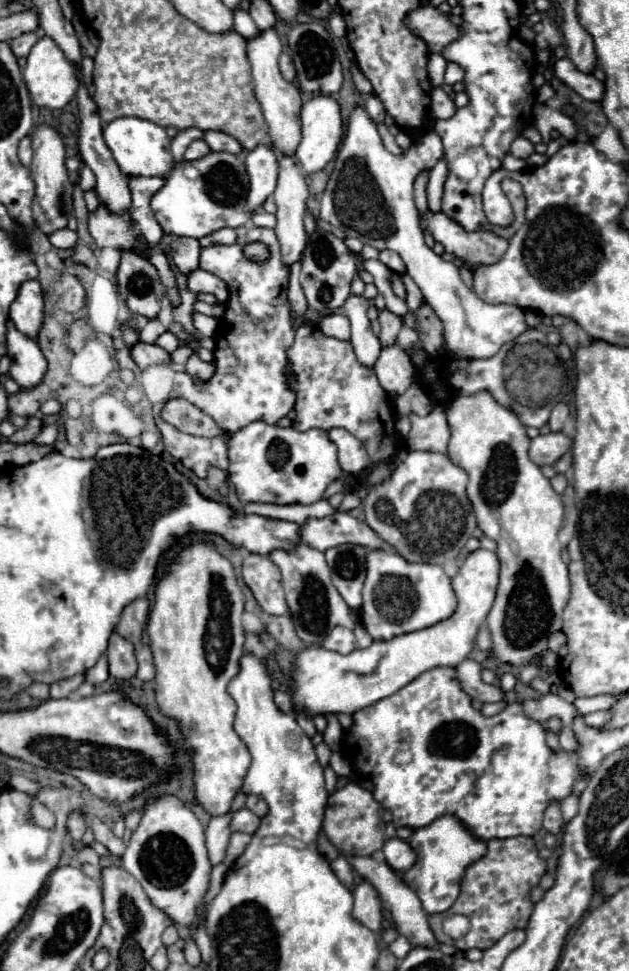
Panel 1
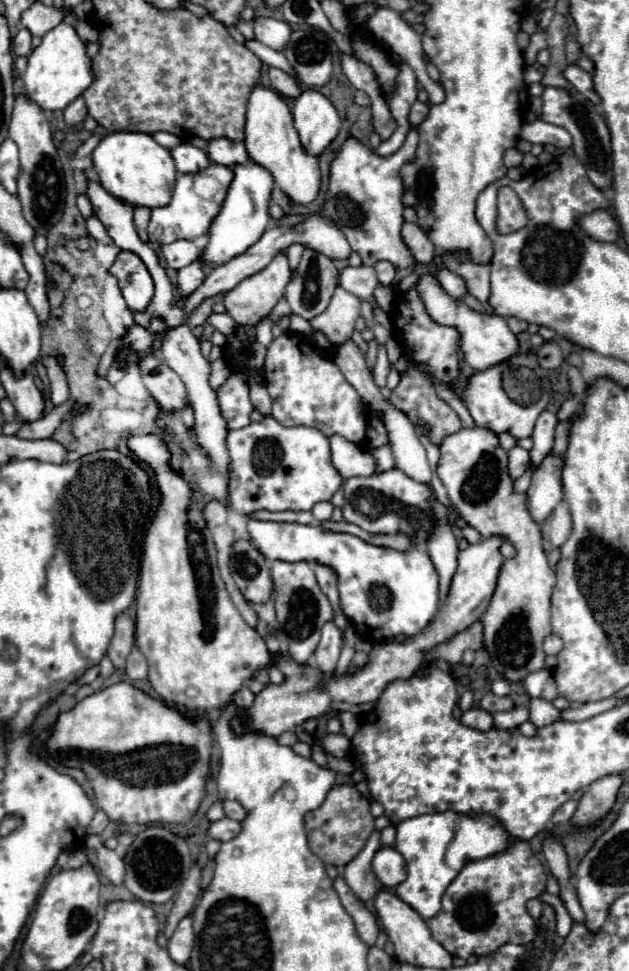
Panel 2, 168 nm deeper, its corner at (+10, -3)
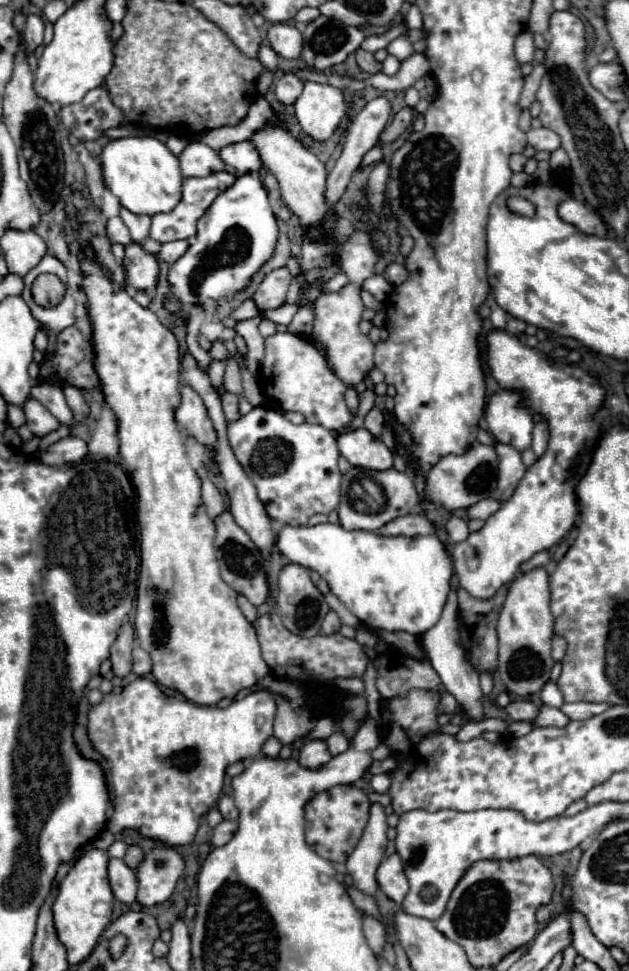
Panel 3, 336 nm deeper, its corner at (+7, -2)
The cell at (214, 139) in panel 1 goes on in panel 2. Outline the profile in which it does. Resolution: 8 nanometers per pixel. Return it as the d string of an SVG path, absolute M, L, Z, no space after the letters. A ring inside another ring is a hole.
M211 139L205 147L205 153L209 155L211 161L215 161L219 165L227 165L227 167L249 161L245 145L231 141L231 139Z

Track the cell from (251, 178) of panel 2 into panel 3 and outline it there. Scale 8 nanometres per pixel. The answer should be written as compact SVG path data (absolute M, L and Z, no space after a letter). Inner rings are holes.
M238 176L234 186L224 190L198 220L198 232L186 256L170 266L170 296L180 304L204 306L208 300L224 300L230 294L246 290L252 276L274 254L276 240L278 224L260 176Z

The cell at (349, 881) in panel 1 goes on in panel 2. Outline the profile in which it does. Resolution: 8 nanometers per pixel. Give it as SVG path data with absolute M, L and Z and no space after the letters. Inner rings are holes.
M337 877L333 881L333 887L343 903L343 907L347 909L347 913L353 917L355 925L357 925L357 933L359 937L367 943L367 945L375 945L377 941L377 933L379 933L379 927L377 927L377 921L375 921L375 915L367 911L367 907L357 901L357 897L353 895L353 891L347 887L347 883L343 881L343 877Z

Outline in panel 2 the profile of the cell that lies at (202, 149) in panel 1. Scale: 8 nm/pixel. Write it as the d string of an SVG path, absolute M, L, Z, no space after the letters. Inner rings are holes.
M181 143L181 145L173 147L171 157L175 159L179 173L197 173L211 163L207 153L191 143Z

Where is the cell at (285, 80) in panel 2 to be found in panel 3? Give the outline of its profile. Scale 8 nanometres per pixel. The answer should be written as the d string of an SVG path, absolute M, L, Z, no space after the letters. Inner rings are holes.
M284 74L284 76L274 80L276 98L284 106L290 106L290 104L296 102L296 98L302 94L302 86L304 86L304 82L298 76L294 76L294 74Z

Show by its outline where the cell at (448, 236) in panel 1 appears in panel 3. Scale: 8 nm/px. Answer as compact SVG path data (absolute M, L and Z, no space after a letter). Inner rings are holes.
M488 296L488 300L486 300L488 304L490 304L490 308L492 308L492 316L490 316L490 320L492 320L492 324L494 324L494 328L506 328L506 312L502 310L502 308L498 308L498 304L494 302L494 298L492 296Z

